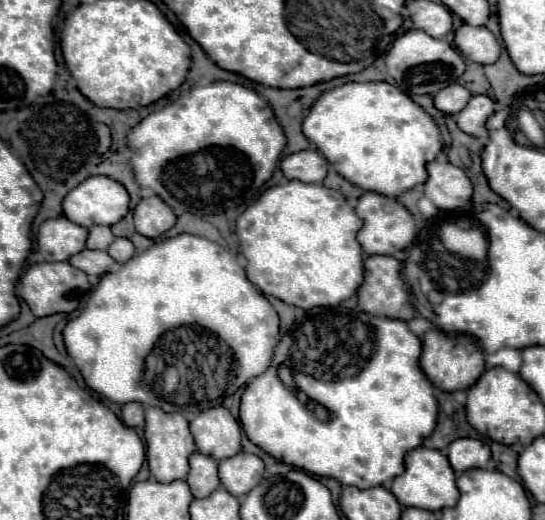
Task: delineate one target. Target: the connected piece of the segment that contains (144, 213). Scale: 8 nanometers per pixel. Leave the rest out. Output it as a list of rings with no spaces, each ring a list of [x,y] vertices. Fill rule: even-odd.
[[[150,196],[134,208],[134,224],[140,234],[158,238],[176,224],[176,214],[160,196]]]

